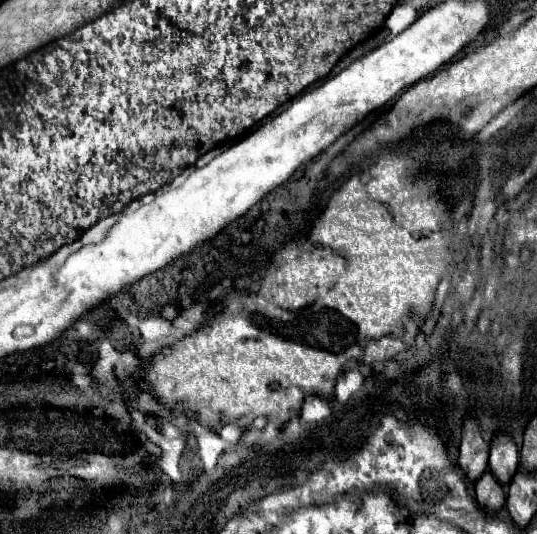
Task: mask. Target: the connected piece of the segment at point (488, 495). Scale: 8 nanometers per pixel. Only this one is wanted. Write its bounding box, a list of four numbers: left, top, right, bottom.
[475,470,505,512]

